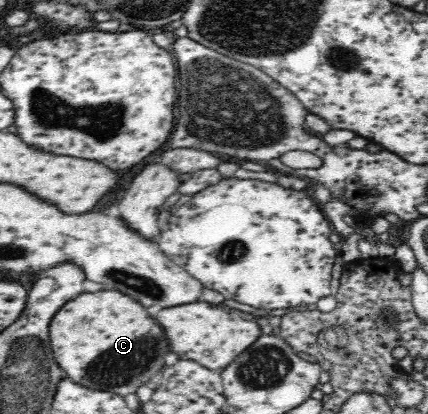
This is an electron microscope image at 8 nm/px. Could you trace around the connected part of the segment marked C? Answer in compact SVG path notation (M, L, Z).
M97 291L97 293L81 293L77 299L65 303L61 311L53 316L53 323L49 327L51 347L55 361L59 367L67 373L73 381L91 381L81 383L85 387L111 391L121 397L137 393L139 387L143 387L151 381L151 378L165 369L165 355L169 353L169 339L165 333L161 333L161 325L149 315L149 311L137 303L137 299L131 299L122 291Z

